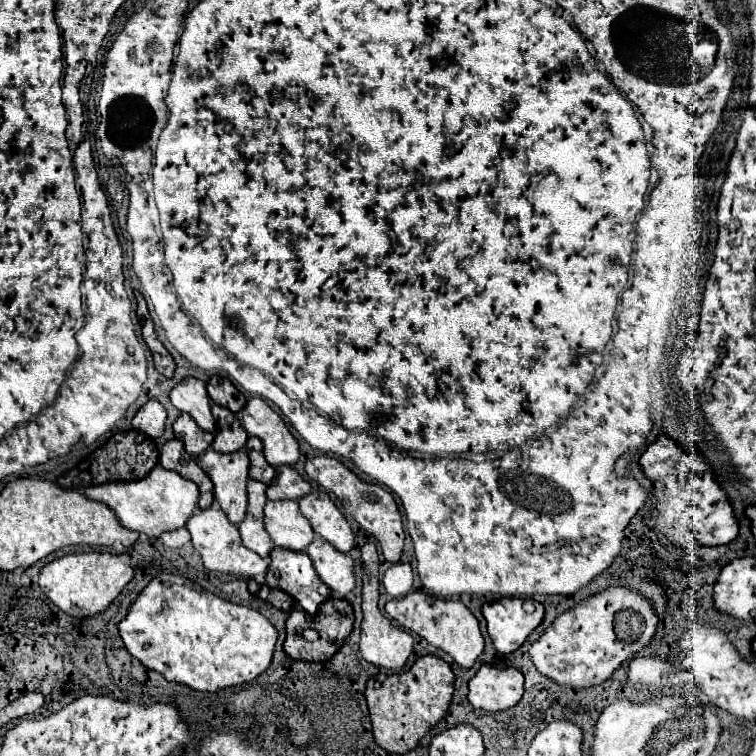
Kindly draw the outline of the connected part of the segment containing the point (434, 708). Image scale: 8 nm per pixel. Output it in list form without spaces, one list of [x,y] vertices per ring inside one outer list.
[[[422,656],[408,672],[386,674],[382,680],[370,678],[366,684],[366,702],[372,720],[372,734],[378,746],[388,752],[404,754],[418,746],[418,740],[440,722],[454,692],[454,674],[438,656]]]

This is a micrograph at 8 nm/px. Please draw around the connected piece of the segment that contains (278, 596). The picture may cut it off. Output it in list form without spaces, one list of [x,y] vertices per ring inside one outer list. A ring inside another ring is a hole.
[[[276,590],[276,592],[270,596],[268,602],[270,602],[272,606],[284,610],[284,612],[290,612],[290,610],[294,608],[294,600],[292,600],[286,592],[282,592],[282,590]]]

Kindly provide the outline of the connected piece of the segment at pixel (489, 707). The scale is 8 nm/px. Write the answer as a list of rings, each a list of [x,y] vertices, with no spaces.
[[[484,664],[468,682],[468,700],[486,712],[506,710],[518,704],[524,690],[524,676],[516,668]]]

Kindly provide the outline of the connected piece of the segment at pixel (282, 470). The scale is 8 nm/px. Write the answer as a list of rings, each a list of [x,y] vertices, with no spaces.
[[[278,466],[276,478],[266,490],[270,500],[300,500],[312,490],[312,486],[292,468],[292,466]]]

